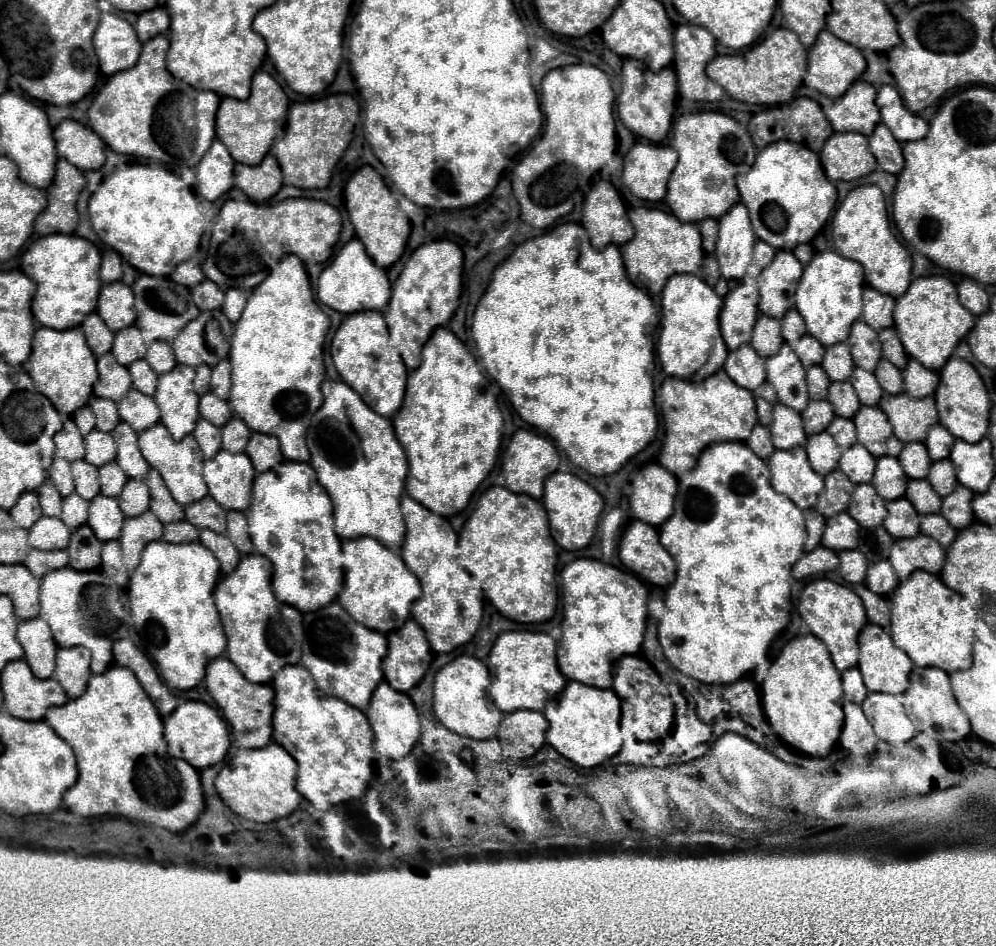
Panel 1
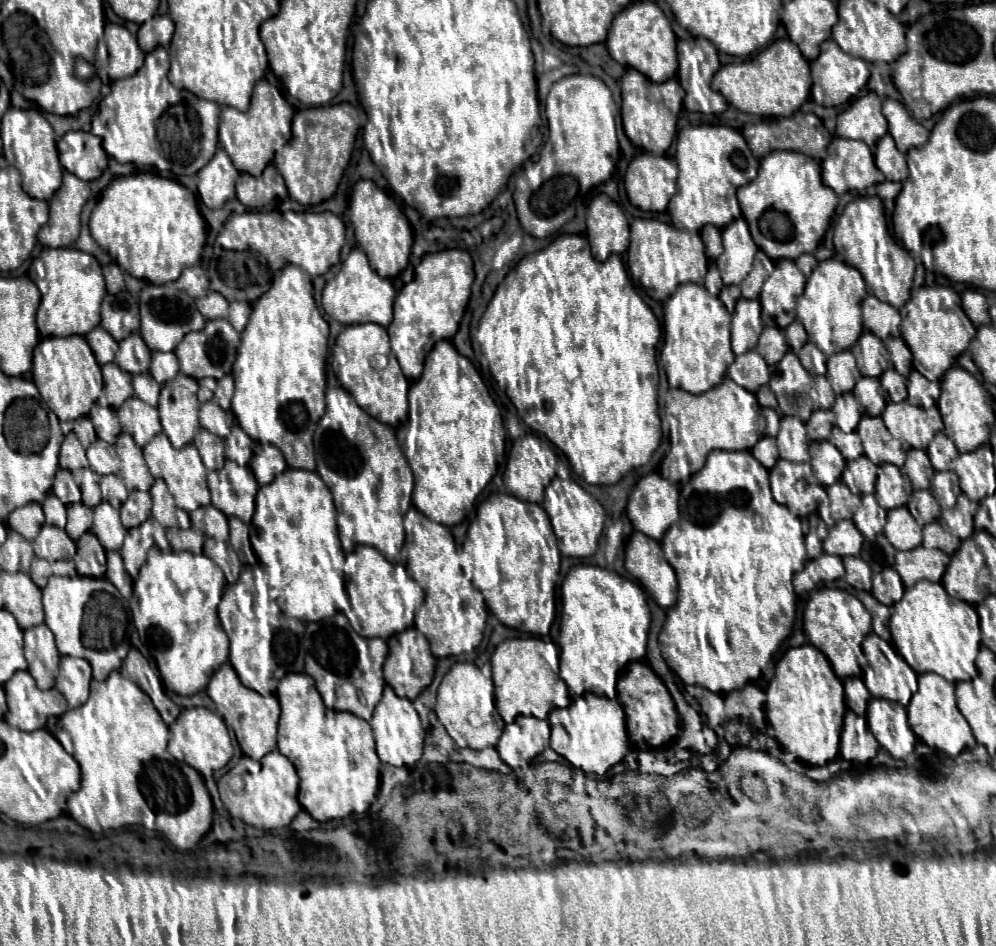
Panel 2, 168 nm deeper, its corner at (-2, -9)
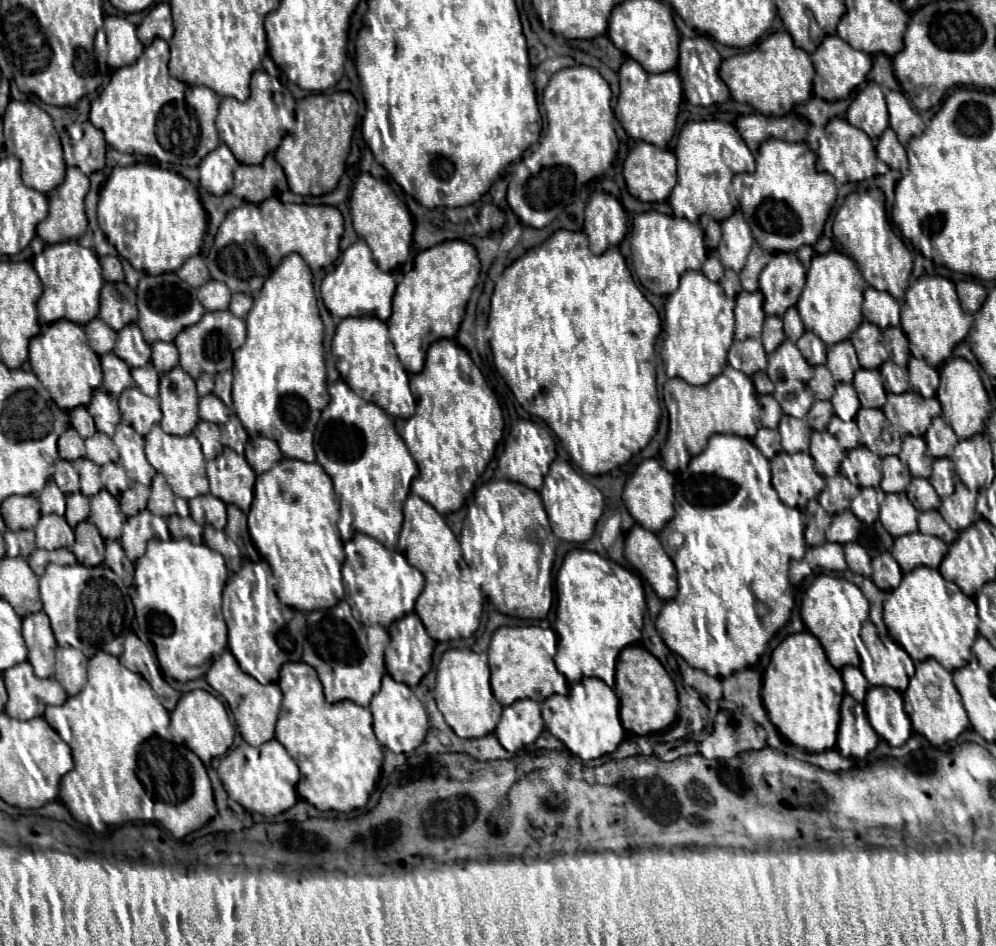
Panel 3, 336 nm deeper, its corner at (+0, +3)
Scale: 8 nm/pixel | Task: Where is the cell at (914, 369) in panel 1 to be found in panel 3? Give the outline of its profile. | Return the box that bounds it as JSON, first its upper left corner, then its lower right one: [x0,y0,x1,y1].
[907,358,939,398]

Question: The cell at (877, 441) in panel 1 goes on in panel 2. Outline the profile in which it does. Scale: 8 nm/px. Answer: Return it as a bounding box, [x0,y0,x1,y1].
[857,416,907,468]

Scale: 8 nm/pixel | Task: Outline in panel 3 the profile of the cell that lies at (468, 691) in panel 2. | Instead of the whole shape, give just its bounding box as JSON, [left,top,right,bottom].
[435,650,501,738]

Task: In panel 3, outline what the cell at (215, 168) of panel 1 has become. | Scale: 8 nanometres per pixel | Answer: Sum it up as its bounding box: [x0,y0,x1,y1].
[199,142,239,196]

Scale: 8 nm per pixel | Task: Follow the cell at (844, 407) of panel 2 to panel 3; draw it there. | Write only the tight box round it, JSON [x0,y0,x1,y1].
[831,384,861,420]

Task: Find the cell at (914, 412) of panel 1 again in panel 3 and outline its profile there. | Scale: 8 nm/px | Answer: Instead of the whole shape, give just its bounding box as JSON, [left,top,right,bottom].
[883,392,941,436]

